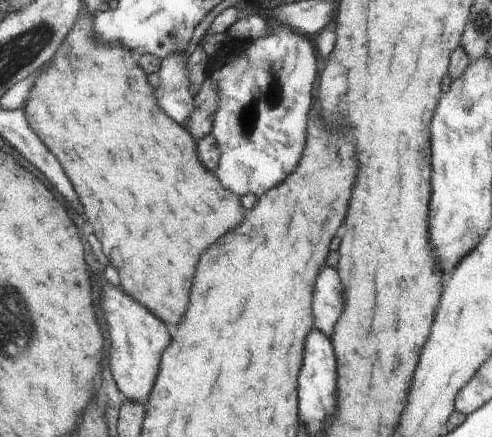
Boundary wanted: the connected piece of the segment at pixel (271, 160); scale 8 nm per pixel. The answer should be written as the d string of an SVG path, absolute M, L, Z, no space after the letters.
M280 22L269 24L271 30L266 36L248 44L244 54L236 54L230 58L224 56L222 60L226 62L209 76L210 82L214 82L218 90L218 106L214 112L210 132L220 150L215 175L226 190L239 197L246 194L260 196L296 170L306 142L308 112L316 99L314 96L318 71L313 39Z

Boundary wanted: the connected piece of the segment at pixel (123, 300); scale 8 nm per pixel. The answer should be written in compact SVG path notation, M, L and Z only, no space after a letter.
M104 282L102 306L110 334L108 354L116 386L127 400L146 404L160 368L162 352L172 340L168 328L148 307L142 306L136 299L130 298L119 287L110 286L108 282Z

